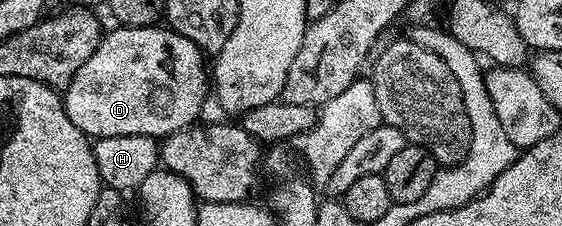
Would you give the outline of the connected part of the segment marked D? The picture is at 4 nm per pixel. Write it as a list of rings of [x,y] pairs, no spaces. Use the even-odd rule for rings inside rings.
[[[154,25],[151,27],[123,27],[118,26],[117,31],[113,31],[104,36],[98,43],[95,53],[83,61],[81,68],[75,73],[69,86],[64,88],[63,102],[65,104],[65,113],[69,118],[71,125],[78,127],[84,135],[102,139],[103,137],[115,137],[116,135],[152,135],[154,137],[164,137],[173,135],[176,131],[181,131],[184,127],[194,126],[198,122],[197,114],[201,111],[201,106],[205,103],[205,91],[207,95],[207,63],[204,63],[203,52],[201,48],[187,41],[185,37],[170,31],[168,26]]]

